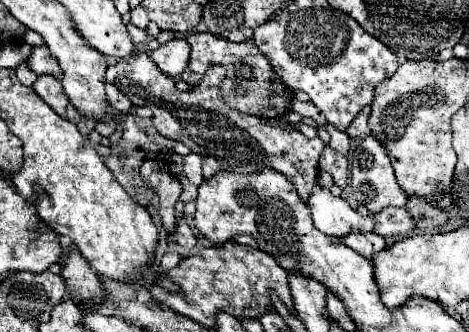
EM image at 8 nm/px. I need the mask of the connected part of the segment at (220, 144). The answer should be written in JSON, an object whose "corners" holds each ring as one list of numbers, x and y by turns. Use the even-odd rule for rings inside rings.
{"corners":[[133,54,129,60,125,58,107,66,105,80,113,82,113,86,127,94,133,104,149,106,153,110,153,126,161,136,183,142,191,148,191,152,203,158,203,180,221,170,255,174,263,168,271,168,285,174,297,194,307,200,319,178,319,156,325,148,323,140,319,136,311,140,291,126,273,126,257,116,229,108,221,96,221,82,225,76,227,70,221,64,215,64,205,72,197,86,179,92,173,78,165,76,147,54]]}

